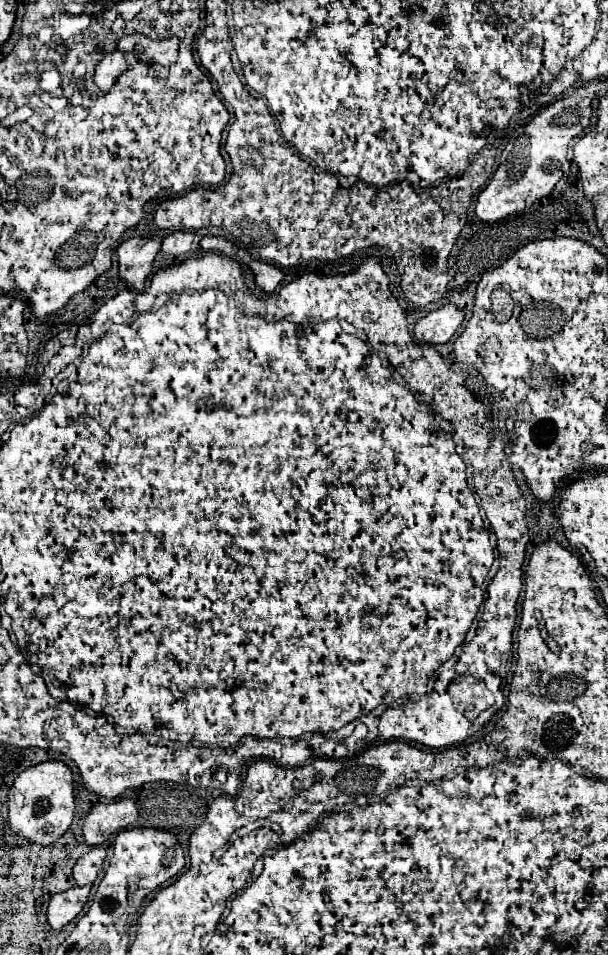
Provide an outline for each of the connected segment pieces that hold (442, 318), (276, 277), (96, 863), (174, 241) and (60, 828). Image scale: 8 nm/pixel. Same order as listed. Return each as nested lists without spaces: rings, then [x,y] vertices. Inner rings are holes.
[[[446,304],[430,312],[428,316],[420,318],[416,322],[414,336],[416,340],[426,344],[444,344],[460,330],[462,322],[464,322],[464,310],[454,304]]]
[[[256,262],[256,264],[250,264],[250,268],[254,270],[254,276],[256,276],[256,284],[264,290],[264,292],[274,292],[276,286],[282,282],[284,274],[280,272],[280,268],[268,264],[268,262]]]
[[[94,848],[88,854],[84,854],[76,866],[74,866],[74,880],[78,886],[92,884],[102,870],[102,864],[106,860],[106,850],[104,848]]]
[[[172,232],[162,240],[162,252],[168,256],[192,256],[200,252],[200,240],[198,232]]]
[[[48,760],[20,772],[8,794],[12,832],[26,836],[42,846],[58,840],[74,820],[74,778],[72,770],[60,760]]]

